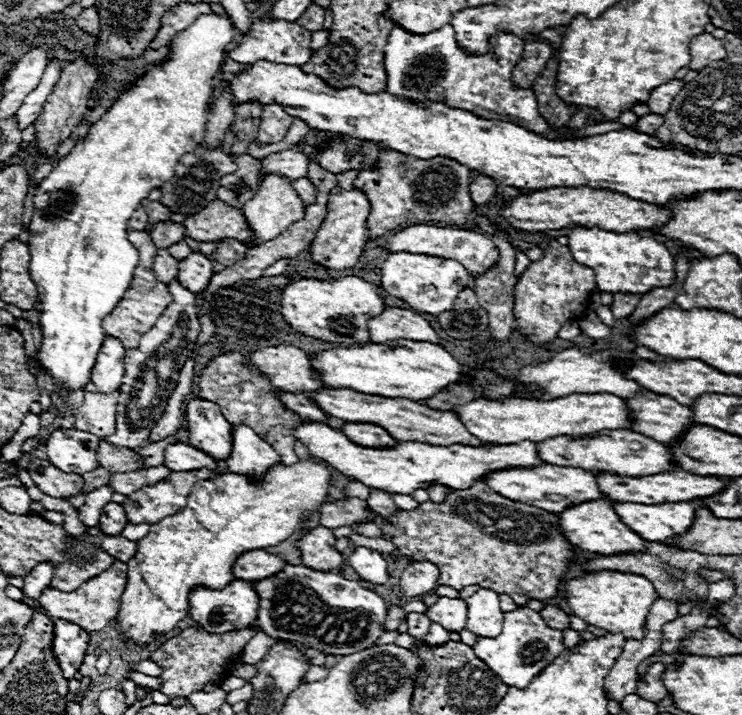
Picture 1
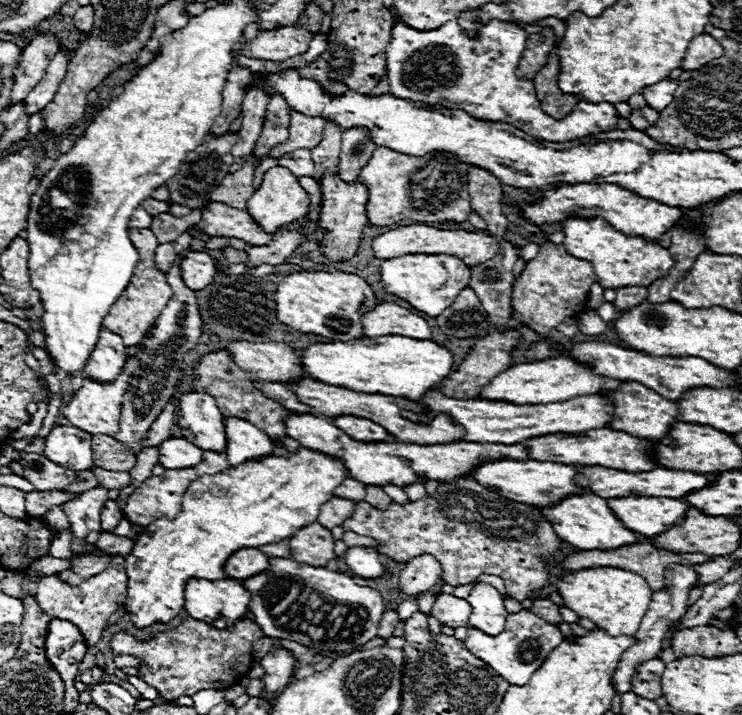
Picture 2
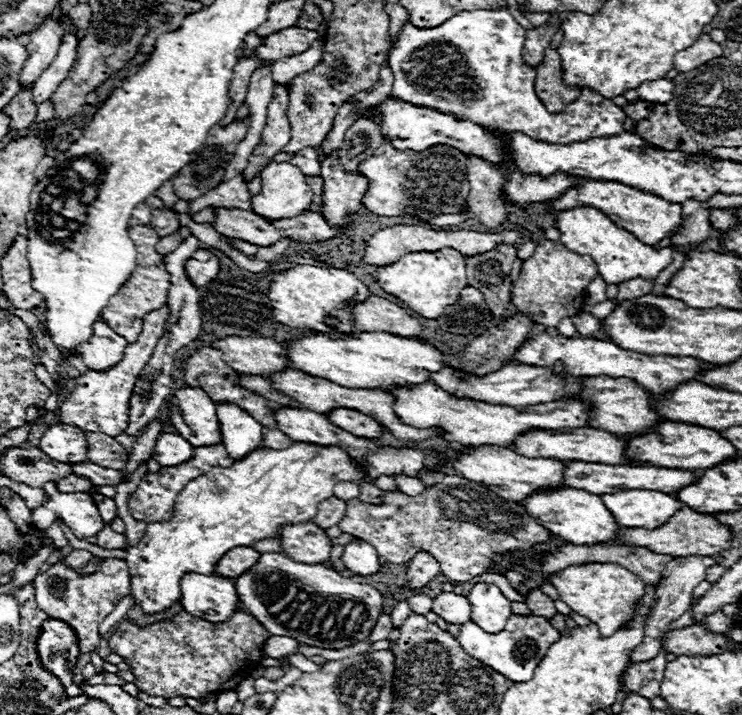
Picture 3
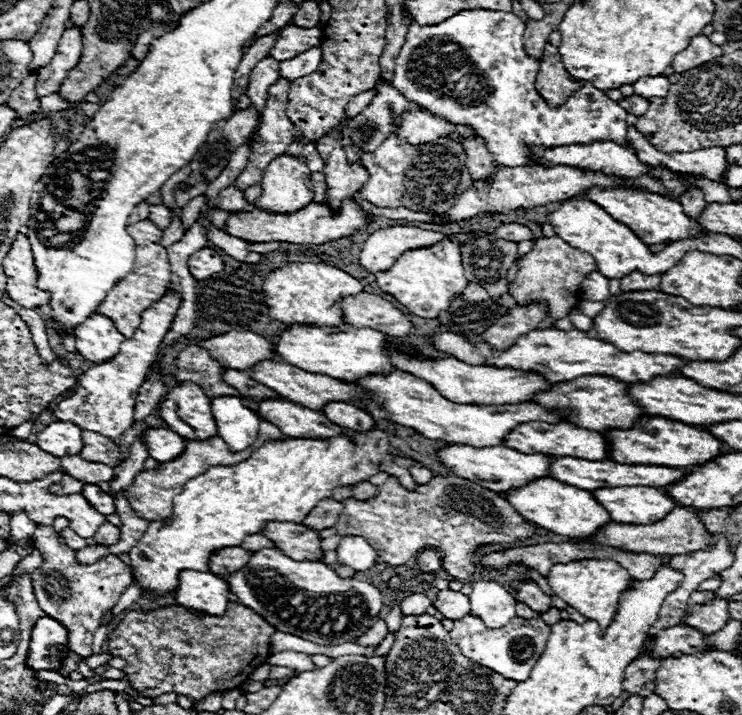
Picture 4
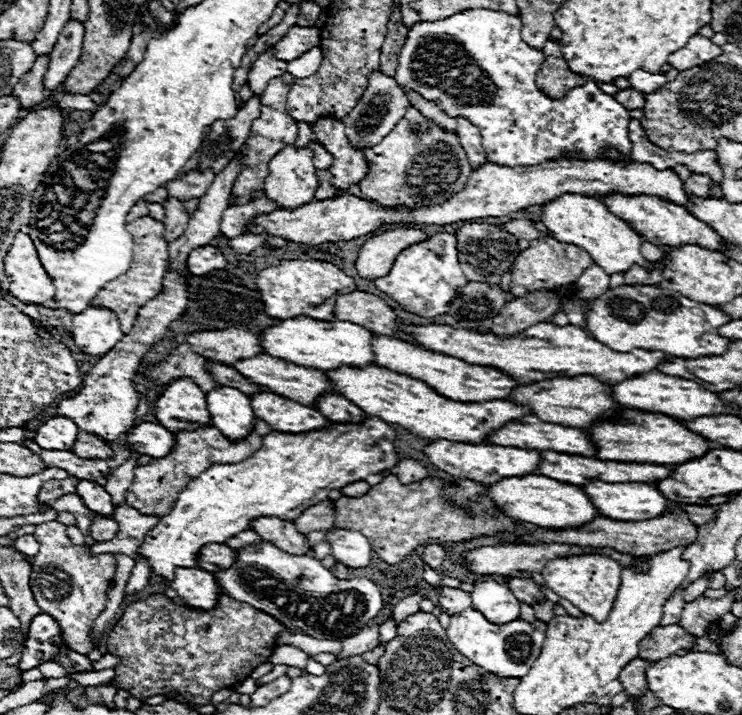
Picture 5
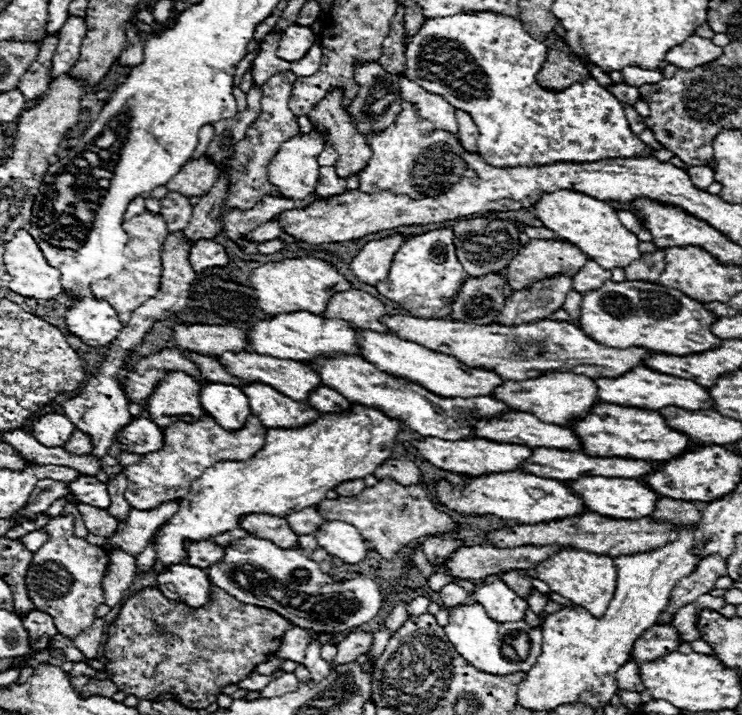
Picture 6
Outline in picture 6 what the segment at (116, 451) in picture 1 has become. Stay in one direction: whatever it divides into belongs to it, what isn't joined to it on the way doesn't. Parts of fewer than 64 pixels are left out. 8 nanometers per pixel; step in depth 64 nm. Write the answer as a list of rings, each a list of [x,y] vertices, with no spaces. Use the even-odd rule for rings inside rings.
[[[74,430],[74,434],[64,444],[64,450],[70,452],[70,454],[76,454],[76,456],[86,456],[86,454],[90,454],[92,444],[90,444],[90,438],[84,432]]]

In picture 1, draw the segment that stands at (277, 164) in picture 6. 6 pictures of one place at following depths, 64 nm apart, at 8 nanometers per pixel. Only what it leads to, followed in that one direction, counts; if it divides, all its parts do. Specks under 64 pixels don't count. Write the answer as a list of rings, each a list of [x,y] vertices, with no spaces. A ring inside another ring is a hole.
[[[268,174],[264,176],[258,192],[254,194],[254,198],[250,198],[242,210],[244,210],[244,216],[248,218],[248,224],[252,224],[254,228],[254,234],[258,238],[256,244],[262,244],[262,242],[268,242],[272,238],[276,238],[282,230],[286,230],[292,222],[298,222],[300,218],[304,218],[304,208],[306,204],[302,202],[302,198],[298,196],[298,192],[294,190],[292,182],[286,180],[284,176],[280,174]]]

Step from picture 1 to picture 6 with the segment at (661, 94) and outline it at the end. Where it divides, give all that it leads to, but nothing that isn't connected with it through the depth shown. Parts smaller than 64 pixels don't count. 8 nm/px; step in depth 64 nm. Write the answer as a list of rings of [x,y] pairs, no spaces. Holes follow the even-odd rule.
[[[638,66],[622,68],[622,76],[624,76],[624,82],[630,84],[630,86],[642,86],[642,84],[648,84],[648,82],[660,82],[660,78],[662,78],[660,70],[644,70],[644,68],[638,68]]]

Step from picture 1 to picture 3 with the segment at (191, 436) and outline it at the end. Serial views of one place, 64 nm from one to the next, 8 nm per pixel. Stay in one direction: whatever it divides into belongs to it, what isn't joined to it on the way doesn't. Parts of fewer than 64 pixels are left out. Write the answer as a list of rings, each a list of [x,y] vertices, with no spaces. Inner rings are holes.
[[[180,388],[170,396],[168,414],[176,432],[194,446],[210,446],[222,440],[216,404],[202,388]]]

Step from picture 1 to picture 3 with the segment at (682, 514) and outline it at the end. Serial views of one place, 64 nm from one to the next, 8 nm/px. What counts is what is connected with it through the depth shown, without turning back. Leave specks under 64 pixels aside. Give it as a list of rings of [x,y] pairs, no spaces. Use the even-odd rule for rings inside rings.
[[[620,490],[600,496],[616,518],[618,526],[650,528],[662,526],[684,504],[670,494],[656,490]]]

